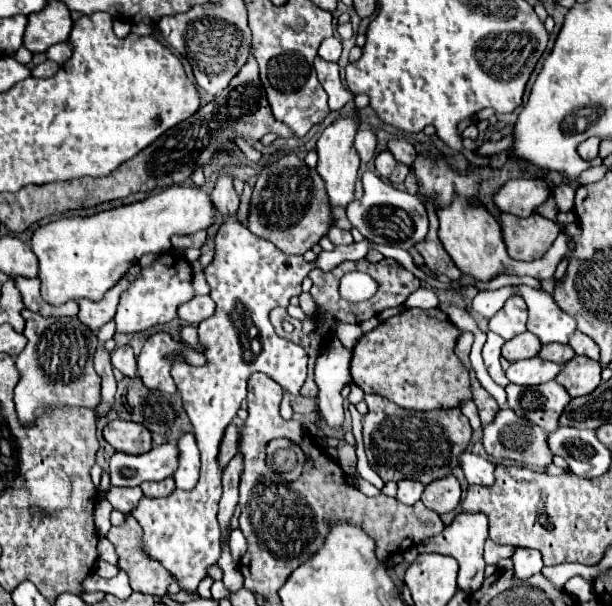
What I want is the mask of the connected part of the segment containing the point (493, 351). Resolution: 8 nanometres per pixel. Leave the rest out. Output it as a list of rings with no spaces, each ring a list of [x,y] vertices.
[[[488,331],[488,341],[484,345],[482,355],[484,355],[484,363],[486,363],[488,373],[494,379],[494,383],[506,387],[510,381],[508,381],[508,377],[504,375],[504,371],[500,367],[500,349],[502,349],[502,345],[504,345],[504,339],[500,335],[496,335],[494,331]]]

